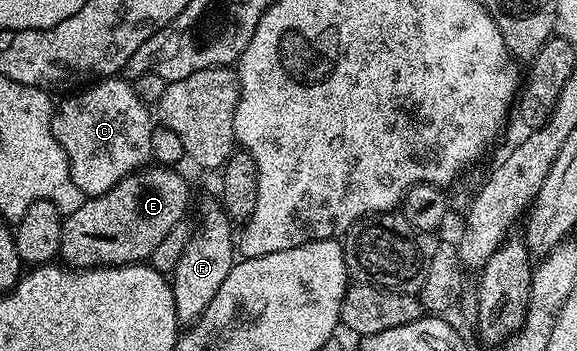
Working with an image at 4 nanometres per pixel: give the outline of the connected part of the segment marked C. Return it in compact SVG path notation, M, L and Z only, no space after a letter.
M106 77L90 86L94 87L80 92L79 95L68 96L59 107L57 104L50 116L52 133L70 162L70 176L87 197L108 193L108 189L112 189L112 185L119 183L123 177L147 166L151 158L152 130L151 108L142 103L140 97L136 97L133 86L125 78Z

